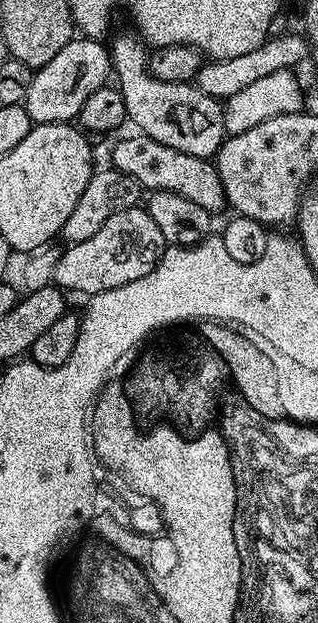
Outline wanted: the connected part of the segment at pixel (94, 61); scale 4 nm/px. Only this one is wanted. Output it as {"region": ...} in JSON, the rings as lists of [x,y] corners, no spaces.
{"region":[[[74,36],[54,58],[34,73],[31,88],[27,88],[25,111],[35,123],[72,123],[83,108],[87,96],[106,85],[111,78],[111,59],[104,41],[84,36]]]}

